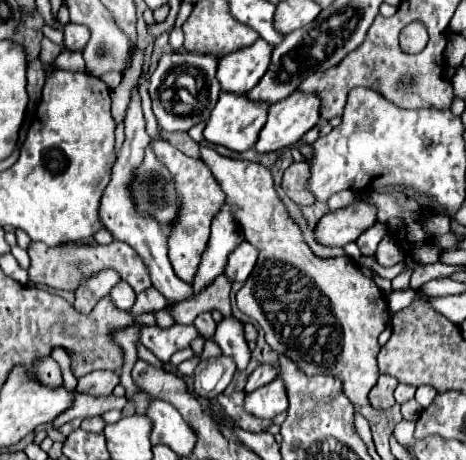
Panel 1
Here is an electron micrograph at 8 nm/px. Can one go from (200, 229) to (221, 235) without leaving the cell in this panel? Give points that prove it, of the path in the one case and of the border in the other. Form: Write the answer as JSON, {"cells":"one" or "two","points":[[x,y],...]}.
{"cells":"two","points":[[192,285],[194,284],[194,278],[196,277],[203,253],[206,251],[209,242],[212,220],[218,213],[218,210],[226,203]]}

